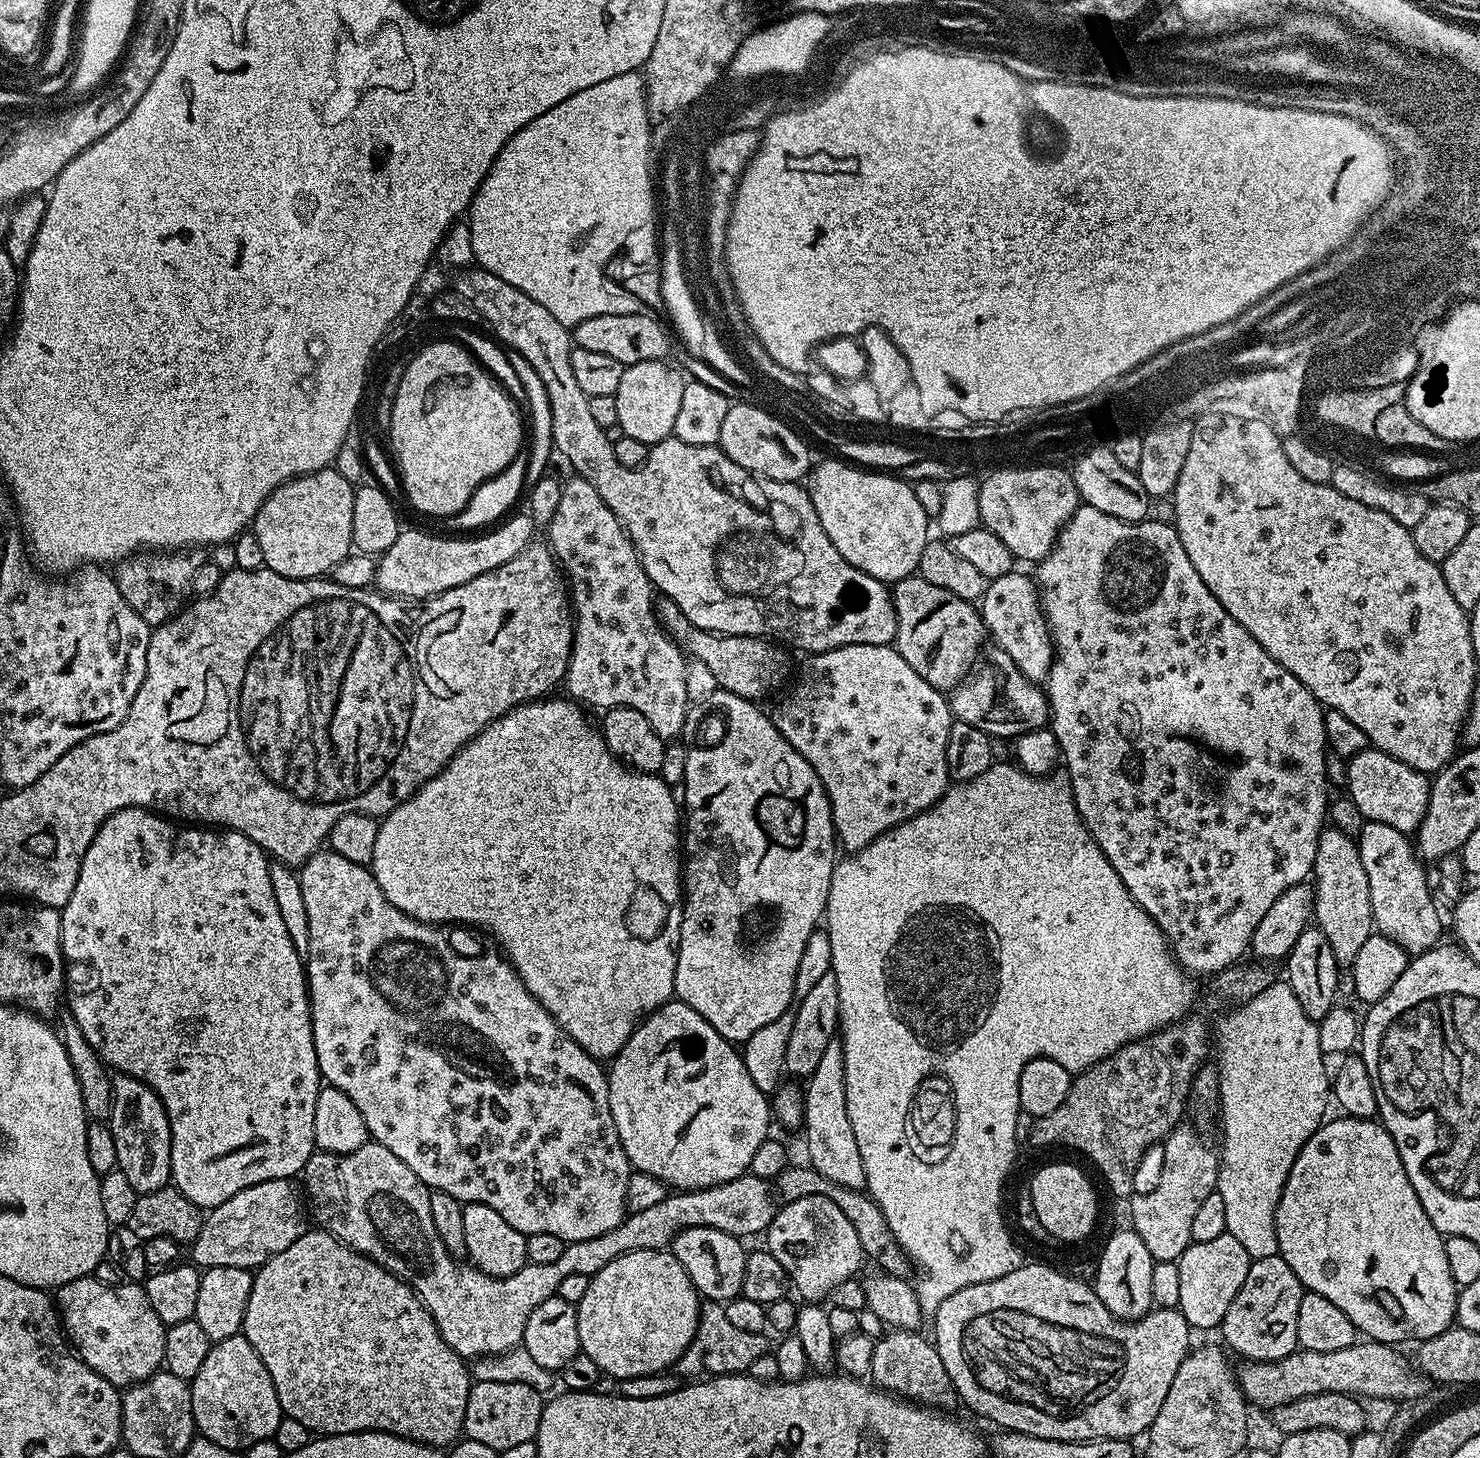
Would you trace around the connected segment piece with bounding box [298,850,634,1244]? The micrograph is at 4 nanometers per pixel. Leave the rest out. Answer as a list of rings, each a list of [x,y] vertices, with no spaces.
[[[331,850],[318,851],[307,862],[299,865],[298,875],[302,886],[302,899],[306,901],[306,914],[310,918],[306,975],[308,978],[308,1001],[312,1003],[312,1033],[314,1034],[314,1046],[316,1047],[320,1074],[327,1087],[342,1090],[342,1094],[346,1094],[346,1098],[350,1098],[350,1102],[354,1102],[354,1106],[358,1106],[358,1114],[362,1114],[362,1122],[366,1122],[369,1137],[375,1143],[386,1146],[386,1150],[390,1150],[390,1154],[394,1154],[402,1162],[406,1162],[406,1166],[410,1166],[410,1170],[414,1170],[414,1174],[418,1174],[420,1181],[431,1191],[450,1194],[463,1205],[490,1206],[490,1210],[502,1214],[502,1218],[506,1218],[506,1222],[510,1222],[510,1226],[514,1226],[514,1230],[518,1230],[523,1236],[554,1234],[554,1238],[562,1238],[567,1243],[573,1244],[574,1242],[582,1242],[586,1238],[598,1238],[598,1234],[606,1234],[606,1230],[614,1230],[614,1226],[621,1224],[628,1206],[628,1180],[634,1169],[626,1158],[626,1150],[622,1150],[622,1142],[618,1138],[618,1130],[614,1126],[614,1114],[610,1114],[608,1077],[605,1069],[602,1067],[601,1061],[595,1060],[590,1054],[586,1054],[586,1050],[582,1050],[582,1046],[578,1046],[578,1042],[574,1042],[574,1038],[570,1038],[556,1025],[554,1018],[542,1006],[542,1002],[538,1002],[538,998],[534,998],[534,994],[530,994],[530,990],[526,990],[522,978],[518,978],[516,969],[512,967],[511,963],[500,954],[497,956],[463,956],[440,933],[443,931],[439,927],[424,924],[420,920],[410,918],[410,914],[398,910],[398,906],[394,906],[394,902],[390,902],[390,898],[386,898],[386,894],[382,894],[382,886],[378,886],[371,867],[358,862],[350,862],[350,858],[342,858],[342,854]]]

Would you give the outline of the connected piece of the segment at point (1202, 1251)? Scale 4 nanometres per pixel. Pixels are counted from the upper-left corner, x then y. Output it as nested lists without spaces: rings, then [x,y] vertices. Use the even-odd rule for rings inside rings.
[[[1229,1232],[1218,1234],[1210,1242],[1189,1244],[1188,1249],[1180,1255],[1178,1274],[1180,1275],[1180,1306],[1189,1329],[1219,1329],[1226,1318],[1226,1310],[1230,1310],[1230,1302],[1242,1290],[1242,1282],[1246,1282],[1246,1274],[1252,1265],[1250,1254],[1238,1243]]]

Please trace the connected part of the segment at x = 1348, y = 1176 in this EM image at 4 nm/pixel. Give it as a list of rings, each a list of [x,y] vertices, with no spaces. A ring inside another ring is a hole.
[[[1345,1115],[1342,1120],[1329,1119],[1302,1146],[1298,1158],[1294,1158],[1294,1166],[1290,1166],[1290,1174],[1286,1178],[1286,1186],[1282,1190],[1282,1198],[1278,1198],[1276,1207],[1276,1237],[1278,1238],[1278,1255],[1294,1270],[1298,1282],[1305,1290],[1314,1294],[1322,1294],[1322,1298],[1330,1298],[1350,1322],[1354,1322],[1357,1333],[1364,1332],[1369,1341],[1378,1344],[1400,1346],[1403,1340],[1429,1340],[1453,1327],[1456,1319],[1456,1297],[1458,1285],[1454,1282],[1454,1274],[1450,1274],[1450,1266],[1446,1263],[1445,1237],[1430,1222],[1426,1210],[1422,1210],[1422,1202],[1418,1202],[1418,1194],[1414,1194],[1414,1186],[1410,1186],[1406,1166],[1402,1166],[1402,1158],[1398,1154],[1398,1146],[1394,1146],[1394,1138],[1385,1130],[1384,1125],[1375,1119],[1356,1119]]]

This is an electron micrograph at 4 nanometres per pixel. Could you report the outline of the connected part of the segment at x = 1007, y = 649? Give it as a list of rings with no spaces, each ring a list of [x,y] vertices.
[[[1013,570],[987,581],[978,607],[987,635],[996,639],[995,647],[1010,657],[1026,679],[1033,682],[1047,681],[1054,645],[1035,579],[1031,575],[1023,576],[1019,570]]]

